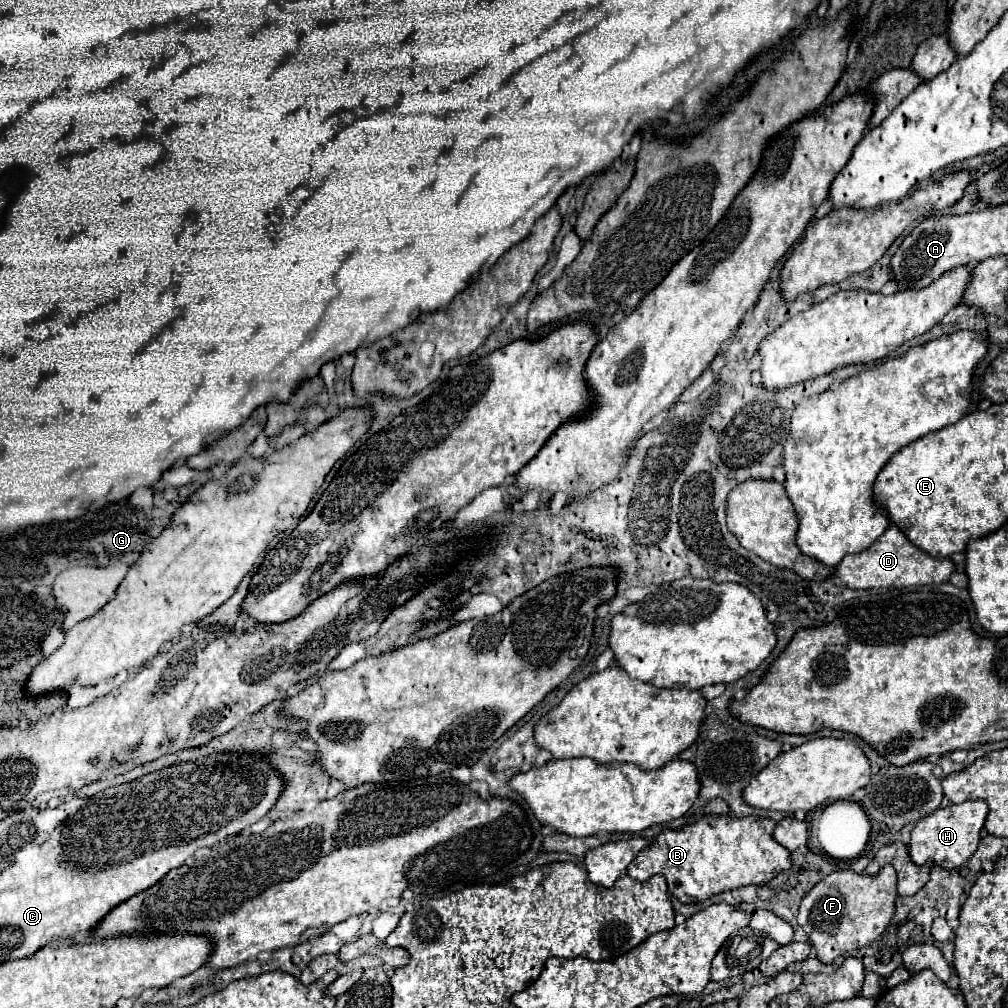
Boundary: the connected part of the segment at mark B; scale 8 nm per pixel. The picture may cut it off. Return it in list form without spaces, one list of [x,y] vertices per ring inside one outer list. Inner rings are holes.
[[[702,816],[696,824],[682,830],[664,830],[652,846],[632,860],[628,876],[644,882],[654,874],[662,874],[668,882],[668,892],[684,904],[698,904],[714,894],[748,884],[762,886],[794,866],[790,852],[774,840],[774,828],[776,822],[770,818]]]

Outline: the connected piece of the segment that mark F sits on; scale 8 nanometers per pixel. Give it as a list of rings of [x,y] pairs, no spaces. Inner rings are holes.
[[[884,866],[880,874],[856,874],[852,870],[836,870],[820,880],[804,898],[798,912],[798,924],[808,934],[820,962],[830,964],[844,952],[862,948],[876,940],[894,916],[896,872]]]

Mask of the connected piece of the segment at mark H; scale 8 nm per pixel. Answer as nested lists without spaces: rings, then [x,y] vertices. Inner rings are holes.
[[[966,800],[960,804],[948,804],[944,808],[938,808],[936,812],[922,818],[914,830],[910,840],[910,856],[914,864],[938,864],[944,870],[960,868],[978,848],[980,832],[984,826],[988,814],[988,804],[984,800]]]

